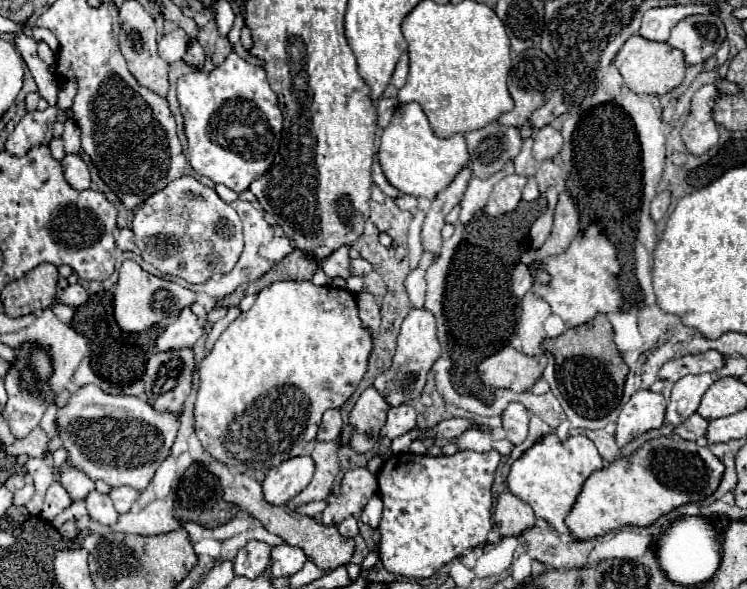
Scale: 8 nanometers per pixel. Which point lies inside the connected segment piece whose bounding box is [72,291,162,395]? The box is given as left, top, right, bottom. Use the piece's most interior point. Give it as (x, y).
(119, 357)

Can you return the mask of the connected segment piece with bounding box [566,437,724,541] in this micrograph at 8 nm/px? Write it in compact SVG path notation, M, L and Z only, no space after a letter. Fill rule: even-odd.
M678 437L650 439L632 455L618 457L608 467L594 471L586 479L570 515L566 517L566 527L580 541L606 535L622 525L648 527L660 515L666 515L684 503L702 501L712 495L722 473L722 461L704 445Z

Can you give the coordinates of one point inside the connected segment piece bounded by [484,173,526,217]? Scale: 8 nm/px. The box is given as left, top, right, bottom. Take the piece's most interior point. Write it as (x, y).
(505, 196)

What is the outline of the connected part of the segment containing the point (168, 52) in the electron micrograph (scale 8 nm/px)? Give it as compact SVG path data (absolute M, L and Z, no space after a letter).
M176 29L168 35L164 35L158 43L158 53L162 59L166 59L168 63L176 63L184 57L184 53L190 47L190 39L188 33L184 29Z

